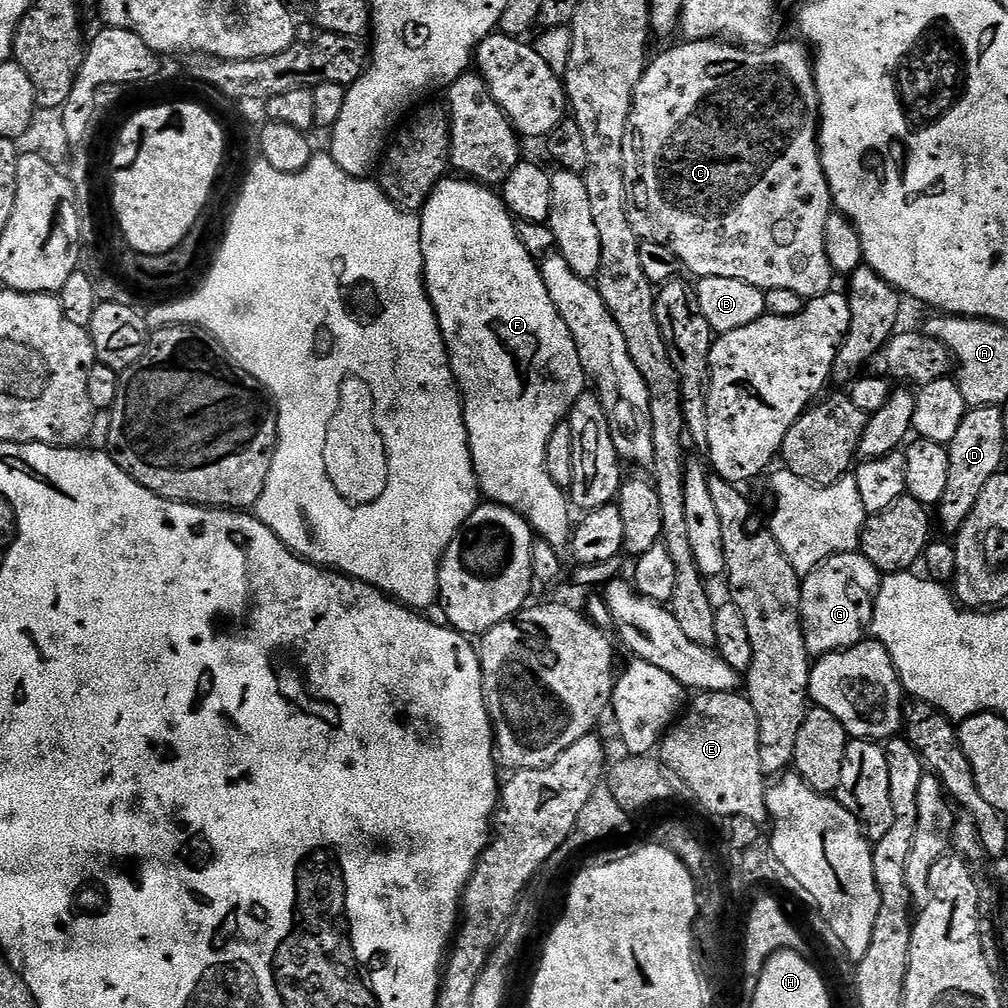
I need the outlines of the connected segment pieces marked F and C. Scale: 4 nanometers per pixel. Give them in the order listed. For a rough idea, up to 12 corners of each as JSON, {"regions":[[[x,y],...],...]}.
{"regions":[[[491,187],[419,213],[485,501],[555,552],[578,350]],[[800,44],[651,57],[630,226],[693,277],[824,296]]]}

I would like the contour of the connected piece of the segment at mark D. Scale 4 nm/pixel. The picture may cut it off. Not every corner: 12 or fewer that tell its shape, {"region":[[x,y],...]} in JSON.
{"region":[[999,407],[971,408],[947,444],[940,524],[959,532],[1004,464]]}

